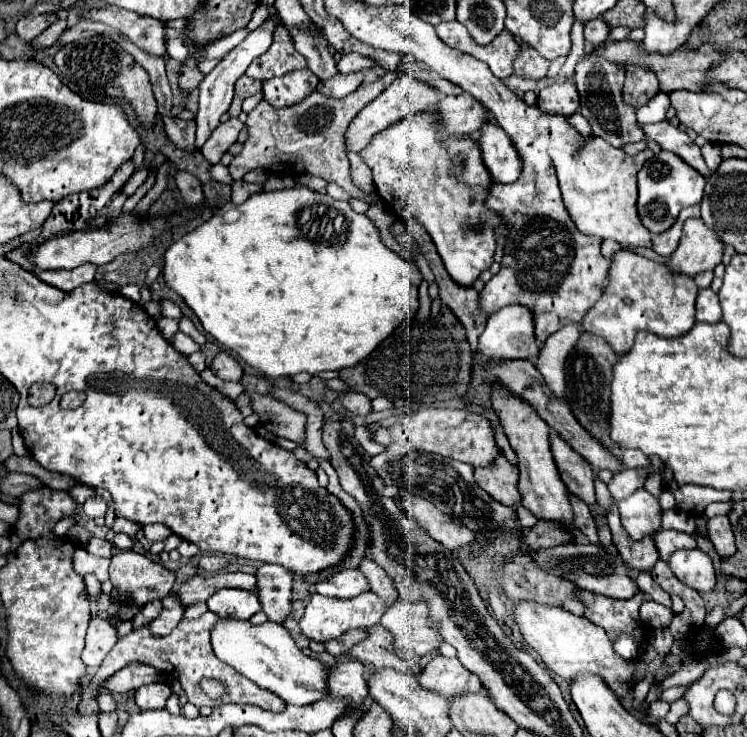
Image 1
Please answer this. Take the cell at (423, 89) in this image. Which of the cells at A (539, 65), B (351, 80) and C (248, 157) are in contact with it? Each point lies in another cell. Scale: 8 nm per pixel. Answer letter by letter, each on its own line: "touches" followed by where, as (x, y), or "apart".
A: apart
B: apart
C: touches (357, 114)

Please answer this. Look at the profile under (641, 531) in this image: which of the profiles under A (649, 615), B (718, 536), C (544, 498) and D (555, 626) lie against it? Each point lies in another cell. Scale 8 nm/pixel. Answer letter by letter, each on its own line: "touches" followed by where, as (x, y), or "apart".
A: apart
B: apart
C: apart
D: apart

